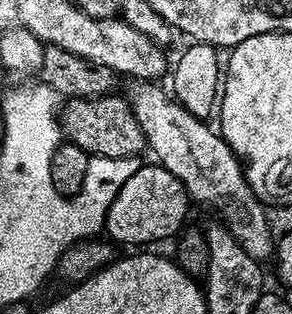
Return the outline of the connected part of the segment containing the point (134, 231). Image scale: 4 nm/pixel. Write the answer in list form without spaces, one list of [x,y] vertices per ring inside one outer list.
[[[158,164],[150,165],[140,165],[139,170],[121,184],[121,192],[117,192],[109,208],[105,234],[112,243],[131,246],[127,248],[147,248],[150,242],[174,239],[184,229],[189,207],[187,190],[173,172]]]

